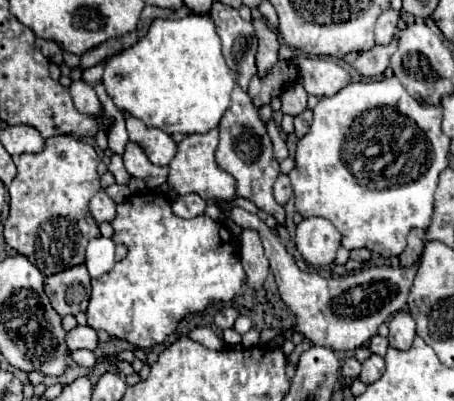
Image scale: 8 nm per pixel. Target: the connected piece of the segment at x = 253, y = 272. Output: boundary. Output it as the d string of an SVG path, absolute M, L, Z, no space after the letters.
M243 230L239 234L239 256L251 288L261 288L269 272L269 262L263 254L263 246L257 230Z

